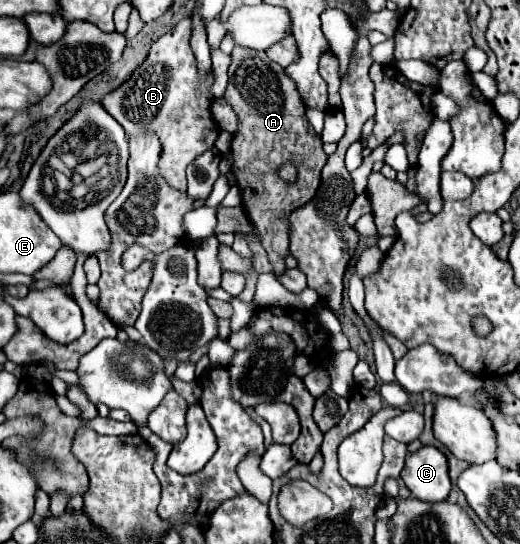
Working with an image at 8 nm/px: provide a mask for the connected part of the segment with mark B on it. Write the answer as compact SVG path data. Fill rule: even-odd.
M183 18L173 30L153 42L149 56L131 74L131 78L103 98L105 110L123 126L127 138L145 134L147 130L157 134L161 142L159 174L169 182L171 188L177 188L181 192L187 190L185 168L205 150L209 150L219 136L219 130L215 130L217 124L211 118L209 110L209 86L213 80L207 78L205 82L199 82L197 62L191 52L189 38L191 18Z

